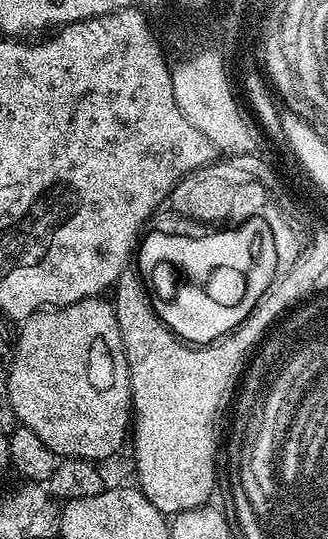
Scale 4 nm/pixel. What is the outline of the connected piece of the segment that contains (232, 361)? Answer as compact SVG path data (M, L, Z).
M138 269L121 272L113 287L113 305L117 324L127 357L131 377L131 405L133 407L133 442L135 438L135 474L139 477L138 489L165 516L174 516L204 505L215 490L215 431L216 411L227 398L235 374L243 360L243 350L252 343L251 327L239 326L231 333L227 346L210 344L184 344L155 314L151 296L143 284Z

